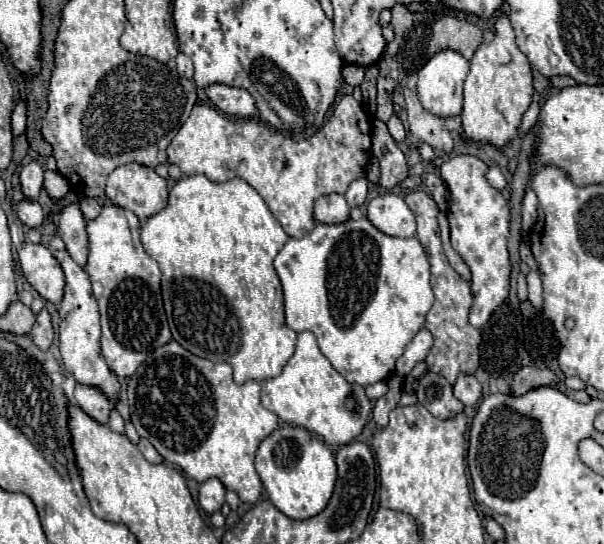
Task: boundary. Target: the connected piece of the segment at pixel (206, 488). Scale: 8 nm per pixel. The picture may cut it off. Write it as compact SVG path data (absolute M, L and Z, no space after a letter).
M209 478L199 486L199 506L213 514L219 512L225 502L225 488L217 478Z

